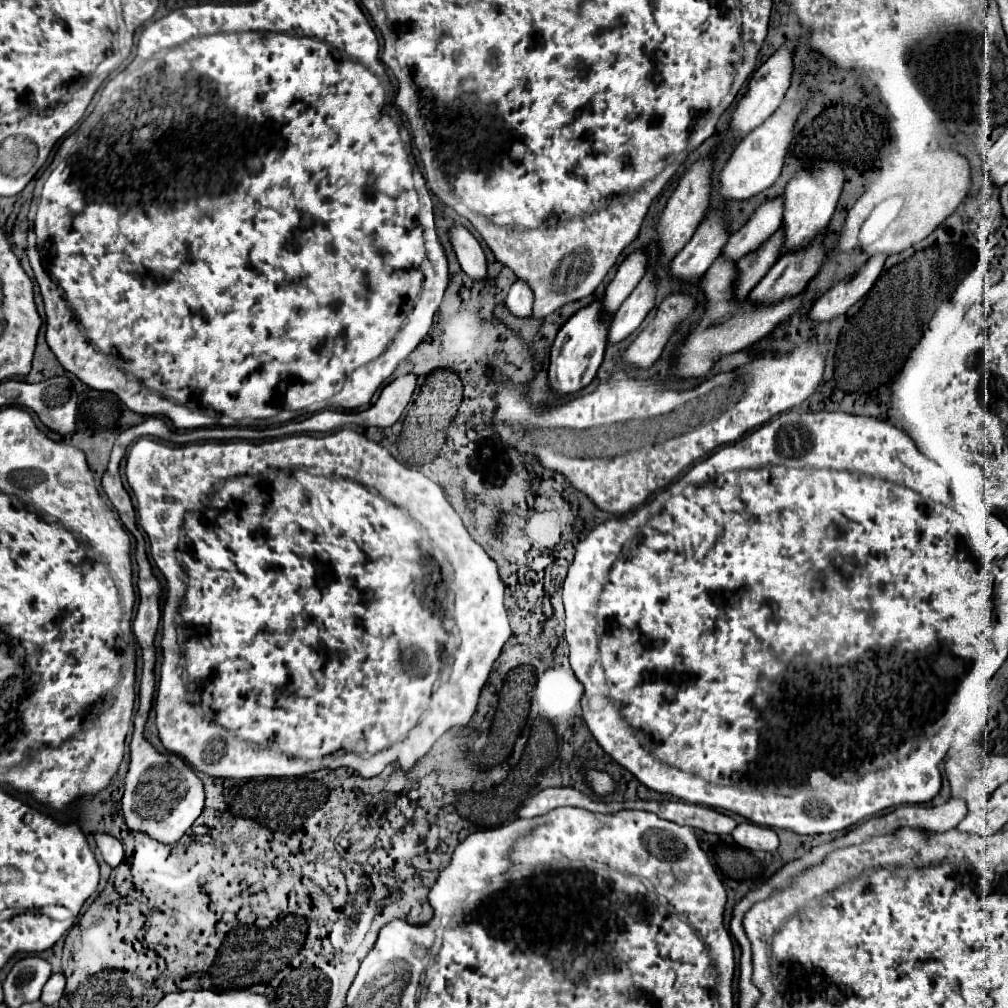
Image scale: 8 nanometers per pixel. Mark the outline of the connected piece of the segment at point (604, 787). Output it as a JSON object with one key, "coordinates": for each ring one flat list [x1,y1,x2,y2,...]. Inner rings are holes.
{"coordinates":[[587,770,585,772,585,778,589,780,589,784,593,786,593,790,599,794,599,796,607,796,613,792,613,780,609,774,605,772,599,772,599,770]]}

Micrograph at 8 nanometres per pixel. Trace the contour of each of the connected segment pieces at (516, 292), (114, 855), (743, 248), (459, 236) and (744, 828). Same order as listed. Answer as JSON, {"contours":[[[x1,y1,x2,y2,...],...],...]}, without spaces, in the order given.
{"contours":[[[517,280,517,282,511,286,505,304,507,304,507,308,509,308,515,316,521,316,521,318,531,316,531,312,533,312,533,292,531,292,531,288,527,286,525,280]],[[95,832,93,836,95,836,95,844,101,850,105,862,111,868,119,866,121,860,123,860,123,844,121,844,121,840,117,840,115,836,111,836,107,832]],[[777,196,765,204,761,204,755,214,749,218,749,222,739,230,733,232,727,246,723,248,723,254,737,262,743,254,755,250,765,242,783,220,783,196]],[[457,224,449,230,449,242,457,254,463,272,475,280,483,280,487,276,487,262,475,236,465,226]],[[741,822,733,832,731,832,733,840,749,850,765,850,771,852,779,846,779,838,775,834,775,830,765,828,765,826,757,826,753,822]]]}

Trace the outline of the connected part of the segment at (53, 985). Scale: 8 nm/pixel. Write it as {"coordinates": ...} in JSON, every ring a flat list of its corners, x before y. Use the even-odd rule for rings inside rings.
{"coordinates":[[53,974,51,978,49,978,49,982,43,986,43,994,41,994,41,1000,45,1002,45,1004,57,1004,57,1000,61,998,61,994,63,994,63,988,65,988,65,974]]}

